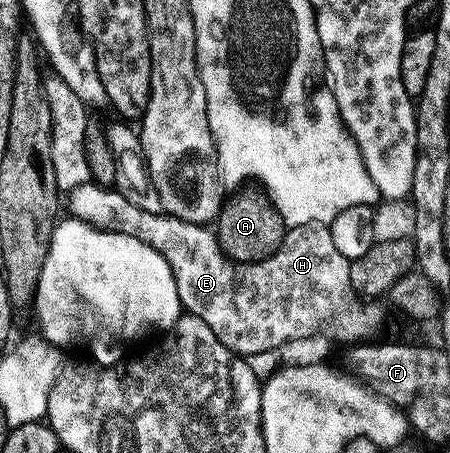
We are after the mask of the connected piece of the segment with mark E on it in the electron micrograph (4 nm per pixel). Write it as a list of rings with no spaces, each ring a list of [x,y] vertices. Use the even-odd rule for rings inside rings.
[[[96,183],[81,184],[69,189],[70,212],[75,220],[91,224],[105,232],[128,234],[128,238],[140,238],[152,250],[156,250],[168,262],[172,270],[172,278],[176,278],[176,290],[183,309],[189,315],[208,322],[212,334],[228,334],[221,336],[220,342],[228,346],[234,353],[251,358],[257,352],[270,352],[289,340],[305,341],[306,337],[306,300],[292,300],[292,298],[264,298],[264,310],[258,308],[258,324],[238,324],[240,316],[234,316],[234,308],[228,294],[234,294],[228,284],[228,270],[222,248],[218,244],[217,235],[209,227],[199,224],[188,224],[175,216],[168,216],[165,212],[149,212],[140,210],[140,206],[132,206],[124,194],[114,191],[113,188],[102,188]],[[266,318],[266,320],[264,320]],[[262,320],[262,322],[260,322]],[[234,334],[242,336],[234,336]]]

